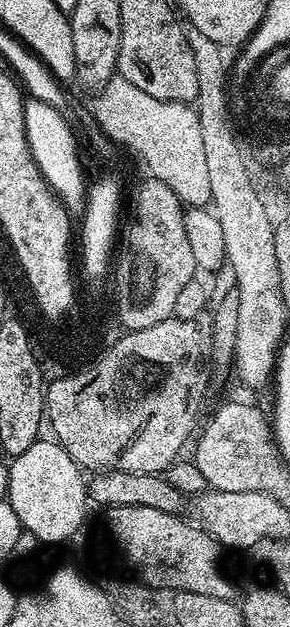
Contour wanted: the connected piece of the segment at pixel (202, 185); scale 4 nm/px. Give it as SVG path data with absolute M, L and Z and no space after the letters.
M115 75L99 91L104 95L100 101L100 120L104 127L120 140L135 145L151 161L159 176L168 180L181 204L194 208L211 205L212 195L205 171L204 147L201 147L200 128L197 128L194 107L187 104L166 103L138 90L134 82L126 82L122 75Z

